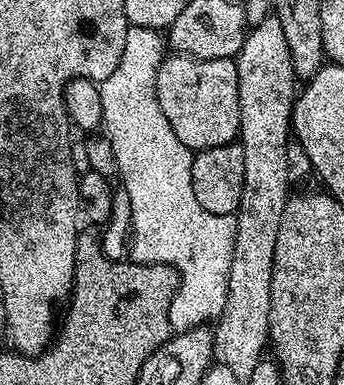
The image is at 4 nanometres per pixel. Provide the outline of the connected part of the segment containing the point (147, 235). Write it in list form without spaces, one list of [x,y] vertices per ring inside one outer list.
[[[131,26],[126,31],[126,41],[124,42],[124,54],[120,54],[120,62],[116,66],[116,70],[112,70],[110,79],[101,81],[102,101],[104,102],[104,136],[110,140],[112,151],[115,155],[115,162],[119,169],[134,168],[134,180],[130,180],[124,184],[128,198],[131,199],[131,222],[130,237],[128,241],[128,256],[133,263],[136,264],[167,264],[178,271],[178,292],[172,298],[170,309],[168,310],[168,318],[170,326],[174,332],[187,332],[193,328],[201,328],[209,325],[211,322],[217,321],[218,316],[224,310],[224,302],[228,294],[228,274],[232,270],[232,250],[234,249],[234,239],[236,238],[236,222],[234,216],[217,216],[216,214],[208,214],[208,210],[204,210],[204,206],[200,206],[200,202],[196,202],[196,193],[192,190],[192,162],[194,161],[194,152],[188,146],[182,144],[177,138],[176,133],[169,125],[168,118],[164,116],[163,110],[160,108],[160,102],[157,101],[156,78],[157,71],[164,57],[167,55],[168,45],[164,39],[163,33],[157,28],[145,28],[144,26]]]

